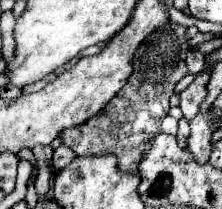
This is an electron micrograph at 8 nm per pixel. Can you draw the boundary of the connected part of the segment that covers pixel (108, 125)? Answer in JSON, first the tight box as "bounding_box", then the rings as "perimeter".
{"bounding_box":[60,23,190,173],"perimeter":[[[166,23],[160,29],[152,31],[136,49],[132,59],[132,75],[116,97],[88,123],[66,129],[60,137],[80,157],[98,157],[114,155],[118,159],[118,169],[122,173],[138,173],[138,163],[142,161],[148,141],[160,133],[160,121],[168,115],[168,99],[174,93],[176,83],[188,75],[186,53],[190,51],[186,27],[176,23]]]}

